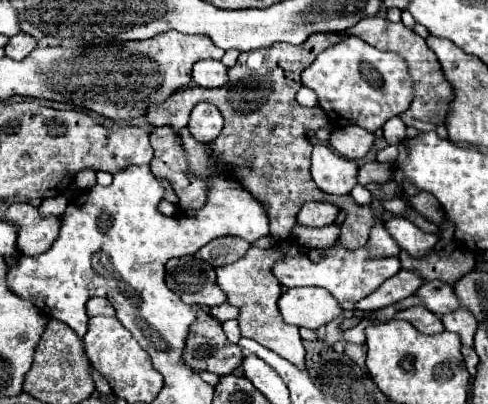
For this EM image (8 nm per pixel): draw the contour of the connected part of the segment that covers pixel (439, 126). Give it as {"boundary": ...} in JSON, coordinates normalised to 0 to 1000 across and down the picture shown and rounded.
{"boundary":[[[766,40],[766,45],[742,45],[742,54],[734,54],[730,64],[713,69],[709,79],[701,79],[705,89],[734,89],[746,104],[762,109],[775,124],[795,124],[795,129],[811,129],[820,139],[828,139],[828,149],[840,163],[840,188],[848,198],[848,218],[852,218],[852,238],[840,257],[840,267],[820,287],[832,312],[848,312],[861,327],[881,327],[889,322],[902,342],[918,342],[918,322],[914,322],[914,287],[922,277],[922,257],[930,248],[930,218],[922,213],[922,203],[914,198],[902,153],[893,144],[893,134],[873,114],[873,99],[861,94],[857,84],[848,84],[840,69],[832,69],[824,54],[799,54],[791,45]]]}

